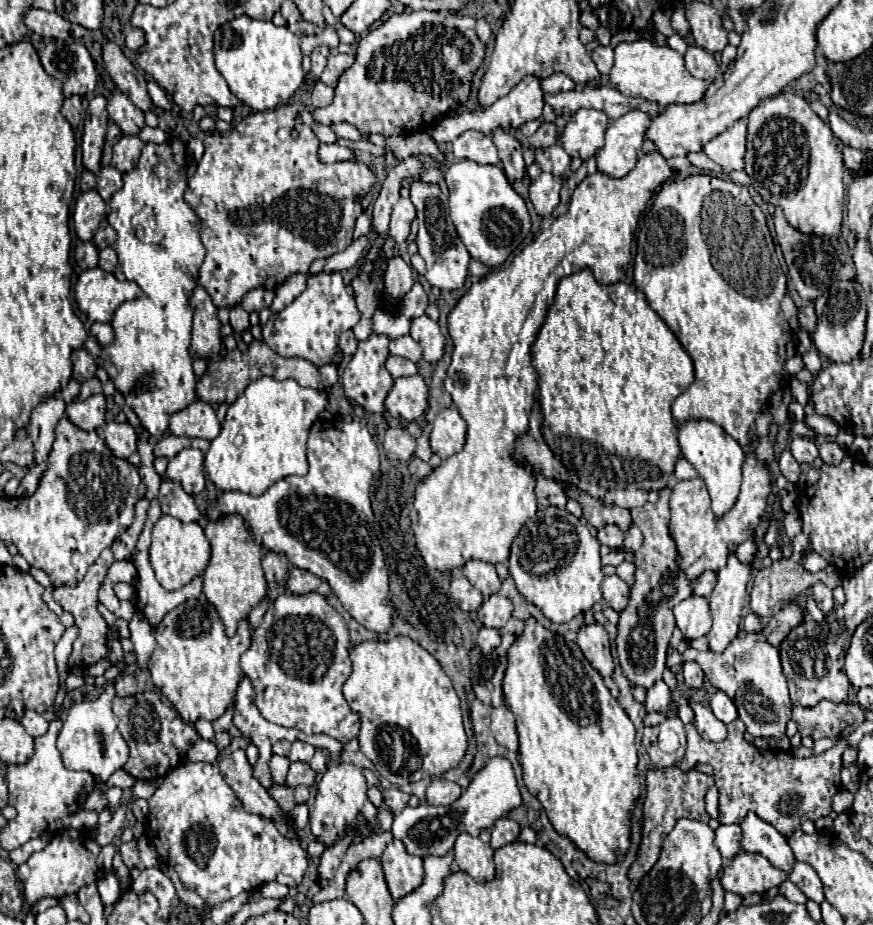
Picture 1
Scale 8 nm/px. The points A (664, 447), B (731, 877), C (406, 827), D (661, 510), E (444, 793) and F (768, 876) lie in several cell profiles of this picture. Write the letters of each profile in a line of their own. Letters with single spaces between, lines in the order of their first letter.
A
B F
C
D
E

